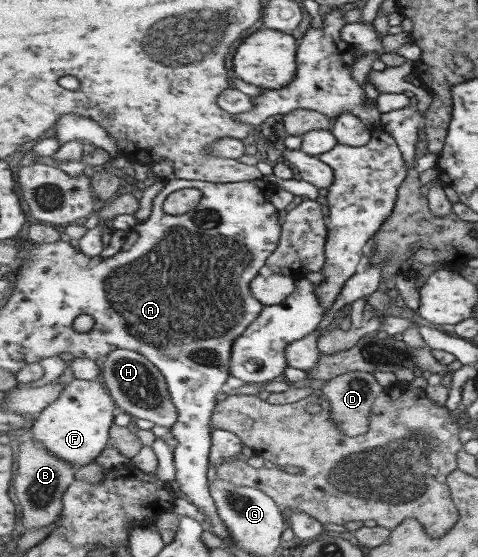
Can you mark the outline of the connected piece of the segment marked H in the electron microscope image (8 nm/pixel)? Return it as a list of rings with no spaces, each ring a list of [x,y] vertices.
[[[118,348],[101,360],[100,368],[103,371],[103,380],[119,410],[136,418],[150,420],[155,425],[168,427],[170,430],[177,424],[180,414],[173,404],[165,376],[153,362],[142,356],[140,352]]]

